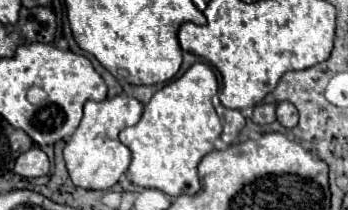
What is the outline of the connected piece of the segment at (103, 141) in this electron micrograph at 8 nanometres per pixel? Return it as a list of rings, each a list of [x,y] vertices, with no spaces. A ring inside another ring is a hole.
[[[117,95],[113,99],[105,99],[99,103],[97,101],[85,103],[81,125],[77,127],[77,131],[63,149],[67,171],[77,187],[107,191],[113,185],[117,185],[119,177],[127,171],[131,163],[131,151],[119,141],[119,131],[129,125],[135,125],[141,119],[141,113],[143,113],[143,105],[127,95]]]

